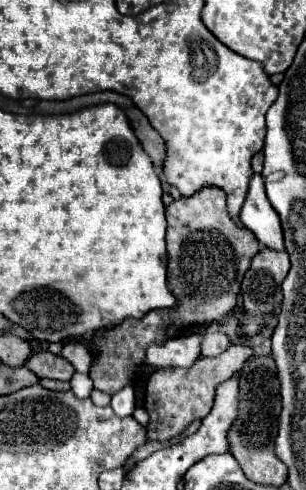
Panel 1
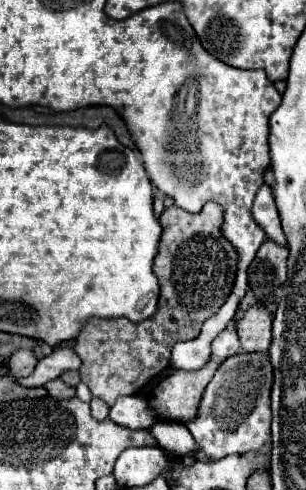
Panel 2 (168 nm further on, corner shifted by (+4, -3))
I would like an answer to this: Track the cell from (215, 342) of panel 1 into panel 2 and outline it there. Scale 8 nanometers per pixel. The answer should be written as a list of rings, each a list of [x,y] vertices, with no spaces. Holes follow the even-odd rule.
[[[231,323],[225,331],[221,331],[213,343],[211,343],[211,355],[213,357],[219,357],[219,359],[227,359],[227,357],[233,357],[237,355],[241,349],[239,349],[239,339],[237,339],[237,331],[235,331],[235,325]]]

